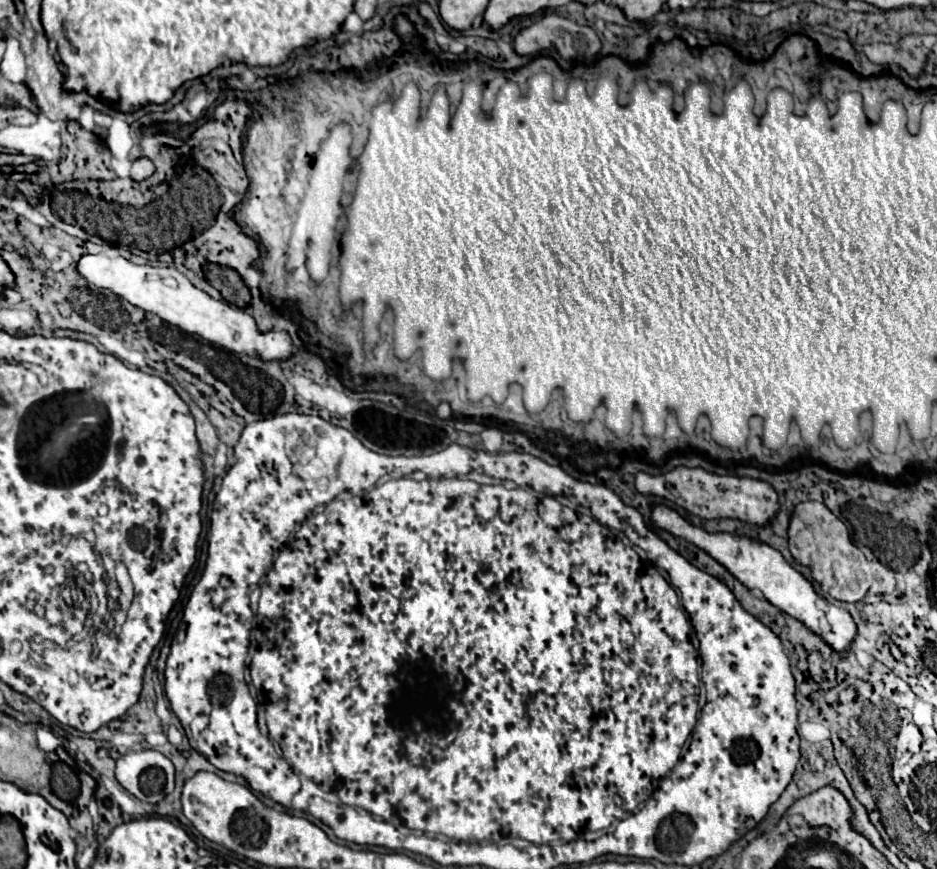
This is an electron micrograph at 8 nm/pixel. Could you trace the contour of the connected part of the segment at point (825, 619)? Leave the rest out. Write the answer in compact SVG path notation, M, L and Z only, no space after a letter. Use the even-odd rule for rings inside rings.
M654 505L650 519L658 529L670 531L672 535L682 537L688 543L694 543L696 547L706 551L720 565L724 565L738 581L742 581L748 589L760 589L762 595L774 607L778 607L780 611L784 611L790 617L804 623L814 635L822 637L822 641L826 645L830 645L836 653L844 653L852 645L852 641L858 633L852 615L846 609L840 609L840 607L828 603L826 599L822 599L812 589L810 581L806 577L802 577L790 563L786 563L786 559L776 549L772 549L766 543L760 543L756 539L738 537L734 533L708 533L702 527L690 525L684 517L680 517L674 509L670 509L666 505Z

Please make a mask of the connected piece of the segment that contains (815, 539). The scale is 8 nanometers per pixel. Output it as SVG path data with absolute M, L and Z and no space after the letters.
M818 501L800 503L790 517L788 525L788 543L792 557L806 565L812 577L820 583L822 591L838 601L860 601L870 589L872 573L864 553L852 543L848 527L824 505Z

